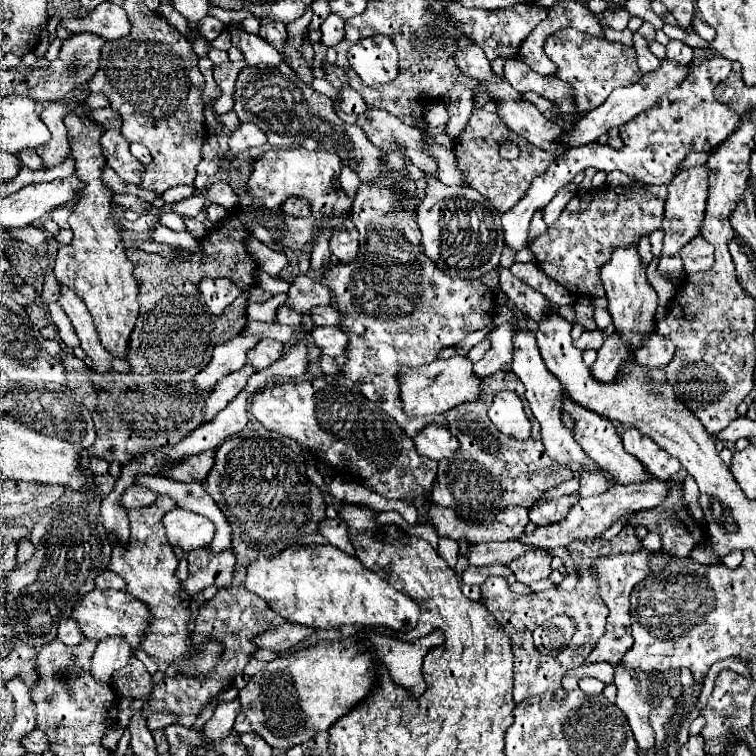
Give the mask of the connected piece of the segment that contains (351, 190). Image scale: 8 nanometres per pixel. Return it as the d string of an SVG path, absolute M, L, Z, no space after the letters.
M343 163L343 171L341 171L341 189L347 193L347 195L355 195L357 193L357 187L359 187L359 175L357 171L353 171L349 167L349 163Z

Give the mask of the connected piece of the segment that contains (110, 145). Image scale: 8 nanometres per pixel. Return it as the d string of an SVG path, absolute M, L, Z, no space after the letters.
M109 129L103 139L101 139L101 145L105 149L105 157L107 157L107 163L109 167L125 181L125 183L131 183L131 185L139 185L141 183L141 177L145 167L131 155L129 151L129 141L123 139L121 131L117 129Z

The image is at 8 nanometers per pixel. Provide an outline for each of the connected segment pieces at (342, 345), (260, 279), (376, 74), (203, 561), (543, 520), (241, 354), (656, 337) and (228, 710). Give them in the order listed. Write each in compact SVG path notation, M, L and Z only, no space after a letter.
M313 327L311 339L323 355L339 357L347 351L347 333L339 327Z
M261 269L255 271L255 281L257 281L257 285L259 285L261 289L269 291L271 295L287 293L287 289L289 289L289 283L287 283L287 281L283 281L283 279L275 279L275 277L269 277L269 275L267 275L265 271L261 271Z
M387 37L361 39L351 47L349 65L367 87L387 85L399 73L398 53Z
M199 547L199 551L187 553L189 561L189 577L181 583L183 597L193 599L209 585L229 587L235 565L235 551L227 549L221 553L213 553L209 547Z
M565 495L565 497L557 497L557 499L541 499L533 505L529 519L535 525L547 525L547 523L557 523L561 519L567 517L569 509L579 501L577 495Z
M237 335L231 341L215 347L211 363L193 377L195 393L199 393L199 395L209 393L219 379L227 377L231 371L239 371L239 367L243 367L243 363L245 363L247 351L251 347L255 347L257 341L259 339L255 339L255 337Z
M651 331L647 335L647 343L635 351L635 361L645 367L665 367L673 359L675 345L665 335L659 335L657 331Z
M239 699L217 705L213 717L201 727L203 739L219 741L219 739L227 737L231 733L231 729L233 729L233 721L235 721L237 713L239 713Z

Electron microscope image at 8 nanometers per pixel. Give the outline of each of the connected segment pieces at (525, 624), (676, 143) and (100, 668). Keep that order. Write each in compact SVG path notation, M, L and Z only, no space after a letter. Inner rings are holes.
M623 527L621 533L617 537L613 537L611 541L601 541L597 545L597 539L587 539L587 541L573 541L569 547L571 557L575 559L575 565L581 571L579 577L579 585L573 591L561 591L561 589L551 589L545 593L533 593L533 595L519 595L513 593L507 585L507 581L503 577L489 577L483 585L481 585L481 597L485 599L485 607L495 615L495 619L505 627L505 633L511 639L511 649L513 649L513 657L515 657L515 665L513 665L513 677L515 677L515 689L513 689L513 699L515 703L521 703L527 697L533 695L541 695L545 691L553 691L561 687L561 679L569 669L581 667L587 659L587 655L595 649L595 643L599 641L599 637L605 631L605 623L607 623L607 607L603 603L603 599L599 599L599 585L595 583L595 575L591 575L591 563L595 563L595 559L599 559L599 555L619 555L619 553L631 553L631 551L639 551L645 549L641 545L641 539L635 535L633 527ZM565 613L569 615L577 629L573 639L569 641L567 649L563 649L561 653L553 655L543 655L537 651L537 647L533 645L533 631L549 617Z
M721 55L711 57L705 63L693 65L685 81L671 93L663 95L663 99L659 99L659 103L651 111L643 111L643 115L637 115L635 119L619 127L619 136L624 143L623 149L615 151L609 145L599 145L595 141L583 147L569 149L565 157L555 159L549 165L547 173L539 175L539 179L531 183L527 195L515 207L511 207L511 211L503 213L501 221L503 221L505 245L513 251L525 249L529 237L529 221L533 213L537 209L543 209L555 197L559 187L571 183L573 177L587 167L595 167L607 173L617 169L627 175L633 175L637 181L661 185L671 181L671 177L675 175L679 163L687 157L687 153L709 151L711 147L723 143L739 123L739 115L713 97L715 87L723 79L727 79L729 71L731 71L731 61Z
M109 637L99 641L97 651L91 659L91 673L95 675L97 683L109 683L111 675L129 663L131 655L131 647L121 637Z

